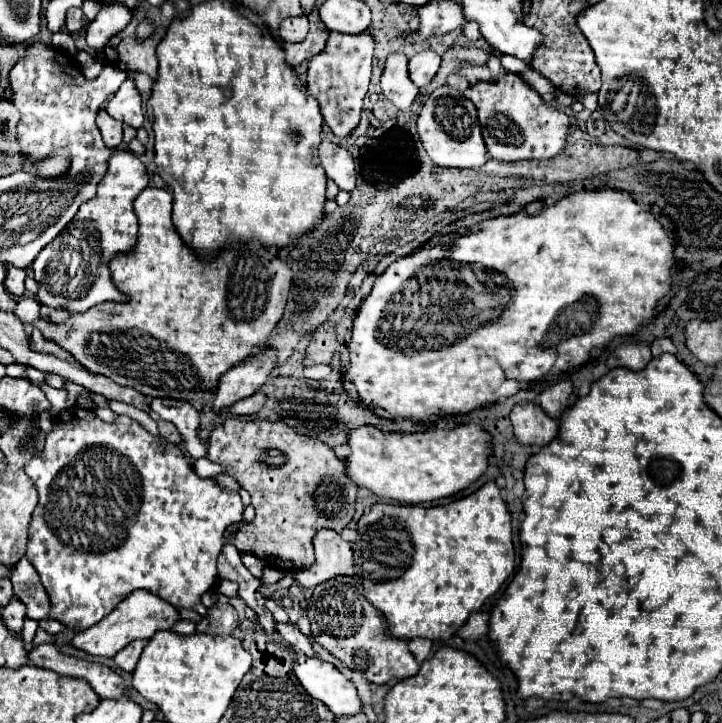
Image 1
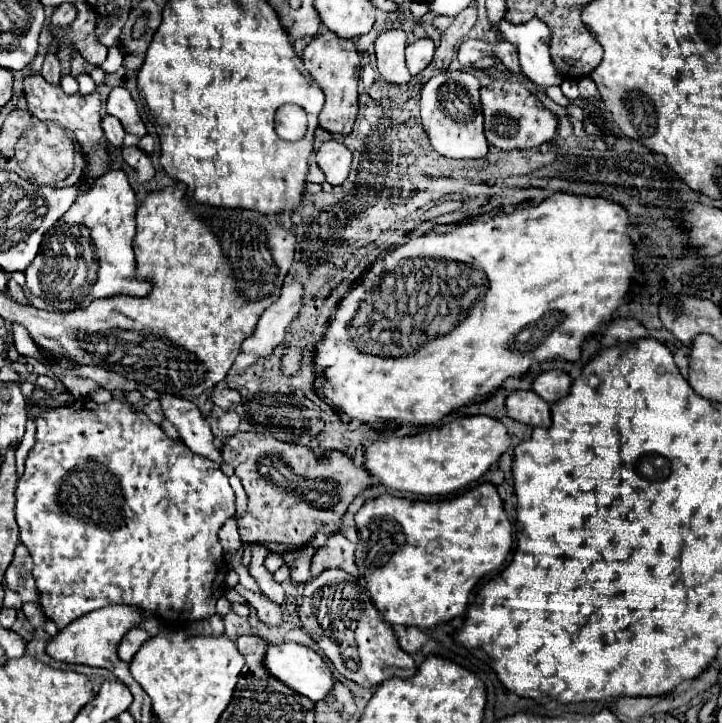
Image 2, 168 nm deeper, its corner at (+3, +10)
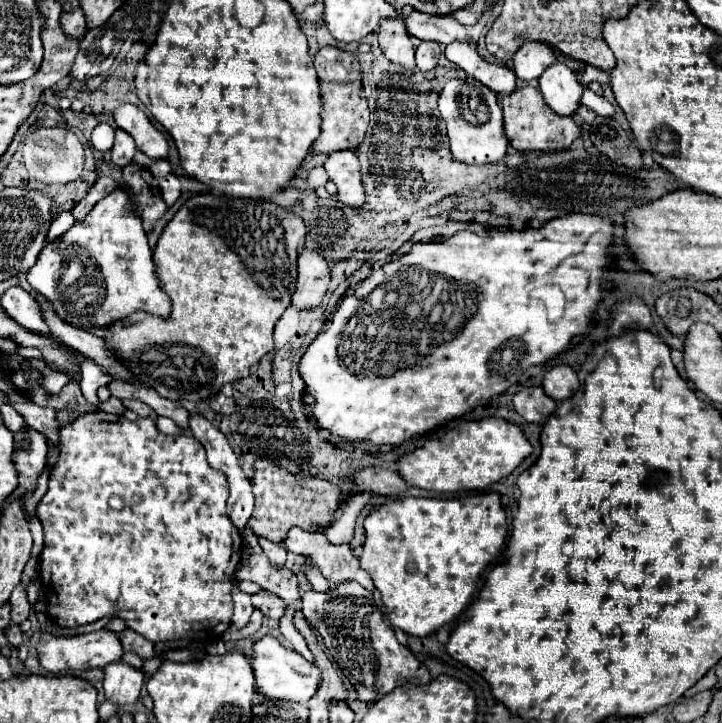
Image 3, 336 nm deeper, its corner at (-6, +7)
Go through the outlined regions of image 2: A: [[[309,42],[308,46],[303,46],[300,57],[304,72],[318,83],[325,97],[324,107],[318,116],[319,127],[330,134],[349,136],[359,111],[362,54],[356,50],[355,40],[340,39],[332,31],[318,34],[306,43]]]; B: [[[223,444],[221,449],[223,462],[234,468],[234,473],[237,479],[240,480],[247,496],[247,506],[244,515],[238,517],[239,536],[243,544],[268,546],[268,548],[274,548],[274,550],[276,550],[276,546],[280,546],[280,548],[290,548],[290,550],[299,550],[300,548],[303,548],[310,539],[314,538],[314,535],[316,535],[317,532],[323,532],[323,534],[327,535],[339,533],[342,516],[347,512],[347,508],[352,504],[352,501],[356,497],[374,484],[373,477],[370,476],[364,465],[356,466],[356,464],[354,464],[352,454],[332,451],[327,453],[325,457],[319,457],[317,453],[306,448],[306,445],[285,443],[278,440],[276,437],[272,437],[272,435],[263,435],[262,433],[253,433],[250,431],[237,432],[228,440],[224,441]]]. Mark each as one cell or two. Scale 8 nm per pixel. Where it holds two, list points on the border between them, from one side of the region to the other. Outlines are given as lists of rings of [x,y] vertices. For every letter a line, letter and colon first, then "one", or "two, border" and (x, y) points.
A: one
B: one

